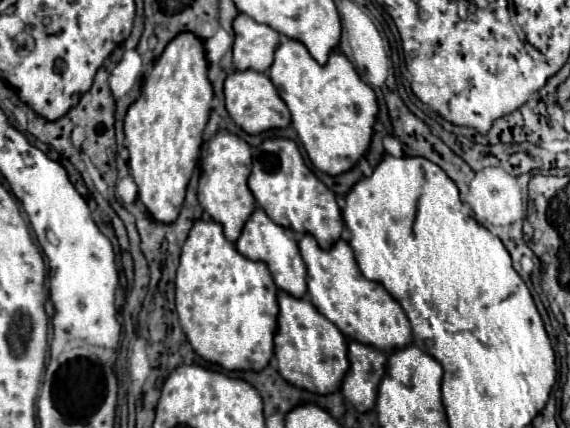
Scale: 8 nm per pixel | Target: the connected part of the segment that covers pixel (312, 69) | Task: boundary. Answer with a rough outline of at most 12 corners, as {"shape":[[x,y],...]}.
{"shape":[[300,41],[268,75],[312,165],[332,177],[368,151],[376,93],[336,51]]}

